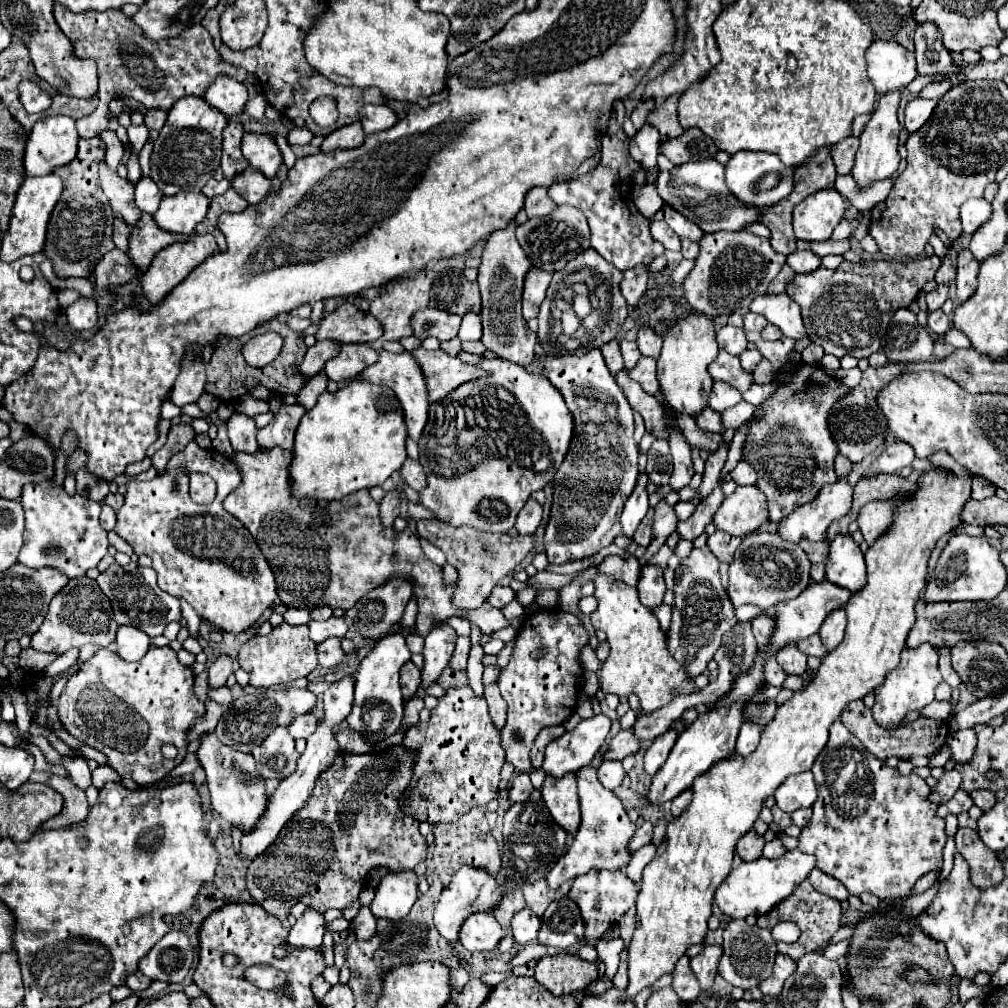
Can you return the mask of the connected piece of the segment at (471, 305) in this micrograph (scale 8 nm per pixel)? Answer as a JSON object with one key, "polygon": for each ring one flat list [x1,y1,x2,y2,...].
{"polygon":[[442,269,442,275,434,281,434,307,460,317,466,315,468,309,480,313,478,283,470,283,464,277,464,269]]}

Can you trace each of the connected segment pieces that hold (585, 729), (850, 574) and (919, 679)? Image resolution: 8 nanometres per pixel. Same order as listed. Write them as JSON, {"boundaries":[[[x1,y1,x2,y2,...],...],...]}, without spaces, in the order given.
{"boundaries":[[[606,715,580,719,580,723,572,731,566,731,562,737,548,743,542,769,546,771,546,775,558,779,566,773,578,771,584,765,590,765,590,761,606,741,608,731,610,719]],[[838,535,830,543,826,559,826,579,856,593,866,585,864,553,850,535]],[[920,645,916,649,906,647,902,651,902,659,898,667,886,675,886,681,882,687,874,689,876,693,876,703,872,707,872,717,882,729,892,729,902,723,902,719,916,709,926,707,928,703,934,701,934,689,942,681,940,671,938,671,938,657,936,649,932,645]]]}

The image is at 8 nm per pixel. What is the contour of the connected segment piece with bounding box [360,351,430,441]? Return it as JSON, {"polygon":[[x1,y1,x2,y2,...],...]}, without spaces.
{"polygon":[[382,351,380,353,380,359,366,367,362,373,360,373,360,379,364,381,370,381,370,383,376,383,376,385,384,385,388,389,392,389,402,405,402,411,404,411,404,421,406,421,406,427,408,427,408,437,418,441,426,421,428,421,428,389,426,389,426,383,424,383,424,375,420,373,420,367,418,363,412,359,412,355,408,351,400,353,400,355,394,355,394,353,388,353,388,351]]}

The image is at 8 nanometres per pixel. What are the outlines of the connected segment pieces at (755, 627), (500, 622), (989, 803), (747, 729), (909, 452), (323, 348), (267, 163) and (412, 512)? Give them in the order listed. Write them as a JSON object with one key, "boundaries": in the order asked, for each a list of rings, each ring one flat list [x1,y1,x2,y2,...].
{"boundaries":[[[768,615,756,617,752,621,752,631,758,641,758,649,766,649,766,645,770,645,770,633,774,633,774,619,770,619]],[[484,603,480,609,474,609,472,613,466,611,466,613,462,613,462,617,476,623,482,629,484,635,492,635,492,633,500,631,506,625,518,625,520,627,520,623,522,623,522,617,518,621,506,621,502,611,494,609,490,603]],[[978,789,978,791,972,793,970,797,972,797,972,801,974,801,982,811,988,811,988,809,994,807,994,803,996,803,994,793,992,793,992,791,986,791,986,789]],[[744,723,742,729,740,729,740,735,738,735,738,741,736,741,736,753,738,753,738,755,748,755,748,753,752,753,752,751,758,747,760,733,762,733,762,729,758,729,756,725]],[[896,441,886,447,886,451,870,465,870,469,864,475,872,477,876,473,900,473,912,461,914,461,914,449,902,441]],[[318,341,314,347,308,349,308,353,306,353,306,357,304,357,302,365,300,365,300,373,306,379,310,379,316,373,320,373,324,369,326,361,332,359,338,353,338,347,340,345,334,343,334,341]],[[244,133,242,139,242,153,248,163,272,179,282,163,282,155,270,135,264,133]],[[408,501,408,517,418,521,418,519,432,519,434,515,428,509,424,509,422,505,414,505,412,501]]]}

